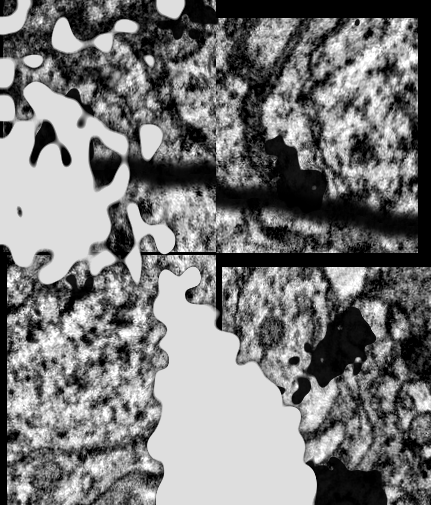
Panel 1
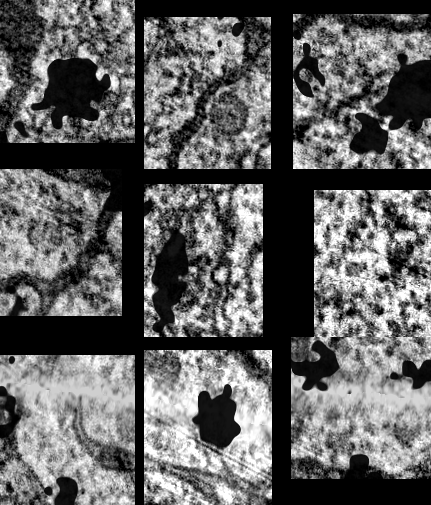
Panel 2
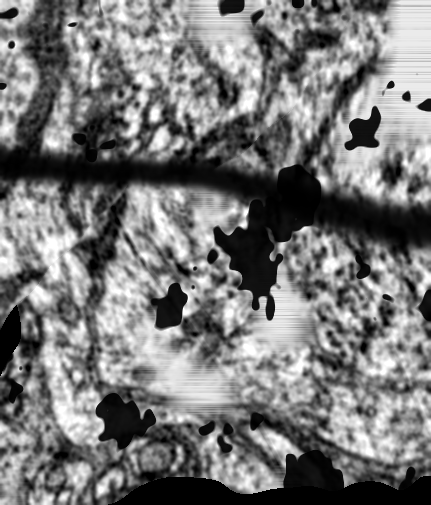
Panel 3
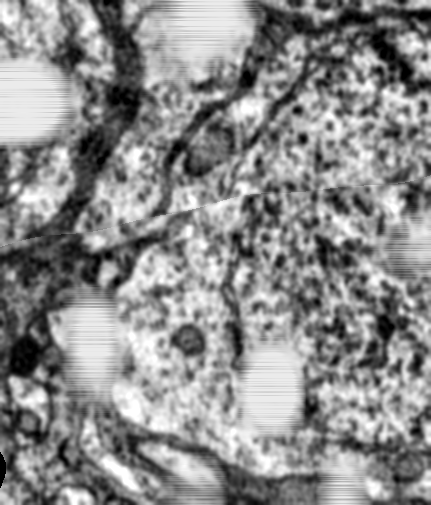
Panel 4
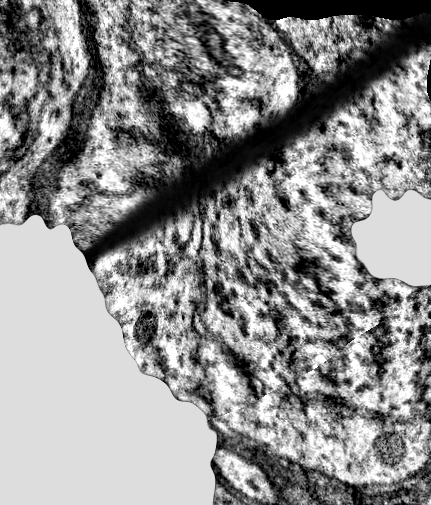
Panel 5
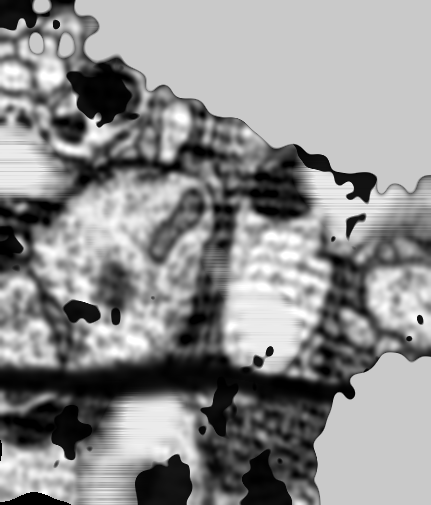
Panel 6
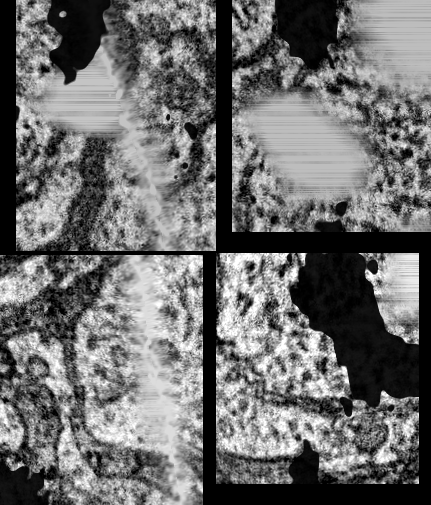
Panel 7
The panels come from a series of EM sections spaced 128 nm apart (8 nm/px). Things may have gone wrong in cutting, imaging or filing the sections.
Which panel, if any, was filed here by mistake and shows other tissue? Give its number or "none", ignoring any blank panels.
6

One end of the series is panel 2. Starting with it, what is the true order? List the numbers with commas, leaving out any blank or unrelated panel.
2, 3, 5, 7, 4, 1

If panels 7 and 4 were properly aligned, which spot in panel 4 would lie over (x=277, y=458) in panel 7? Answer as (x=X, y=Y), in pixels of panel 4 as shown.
(x=316, y=479)

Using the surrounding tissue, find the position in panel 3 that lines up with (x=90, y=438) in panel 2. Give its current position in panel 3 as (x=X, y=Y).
(x=104, y=378)

